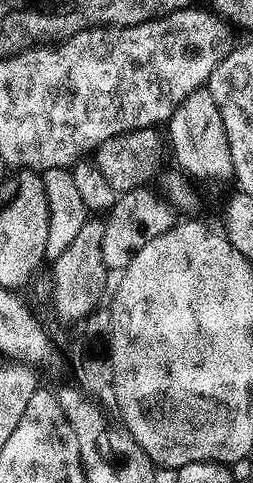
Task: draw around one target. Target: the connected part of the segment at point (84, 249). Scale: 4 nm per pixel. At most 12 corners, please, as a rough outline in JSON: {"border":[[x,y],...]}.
{"border":[[87,220],[52,260],[50,298],[66,322],[99,309],[108,277],[102,222]]}

